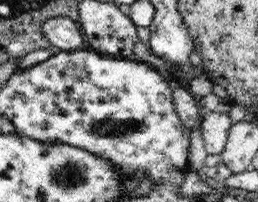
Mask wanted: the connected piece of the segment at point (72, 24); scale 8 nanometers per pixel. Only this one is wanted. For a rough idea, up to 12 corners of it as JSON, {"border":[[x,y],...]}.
{"border":[[46,18],[42,39],[54,50],[76,51],[83,45],[74,19]]}

